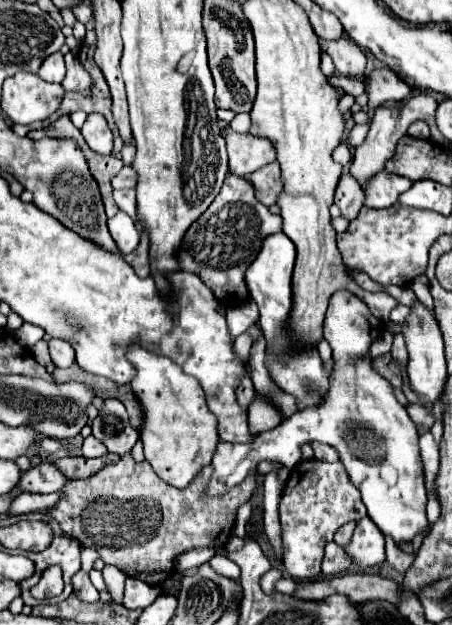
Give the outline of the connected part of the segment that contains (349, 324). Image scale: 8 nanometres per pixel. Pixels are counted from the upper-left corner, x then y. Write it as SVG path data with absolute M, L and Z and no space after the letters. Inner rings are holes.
M348 290L334 292L324 318L324 338L330 344L334 358L334 368L328 380L330 386L324 398L316 406L294 412L280 426L258 434L252 442L220 442L212 460L214 472L204 494L208 498L226 494L232 486L242 482L250 470L256 470L262 460L282 462L286 468L294 468L304 444L322 442L340 454L340 462L344 464L350 482L360 490L368 516L382 534L390 534L394 542L400 544L412 542L420 530L430 528L426 520L428 498L418 448L418 428L410 420L406 408L396 400L392 384L372 366L368 352L376 330L382 330L382 326L378 328L378 322L372 322L370 308L362 298Z

